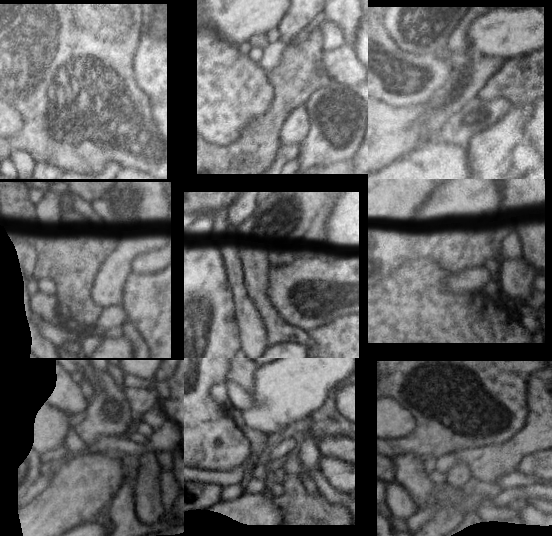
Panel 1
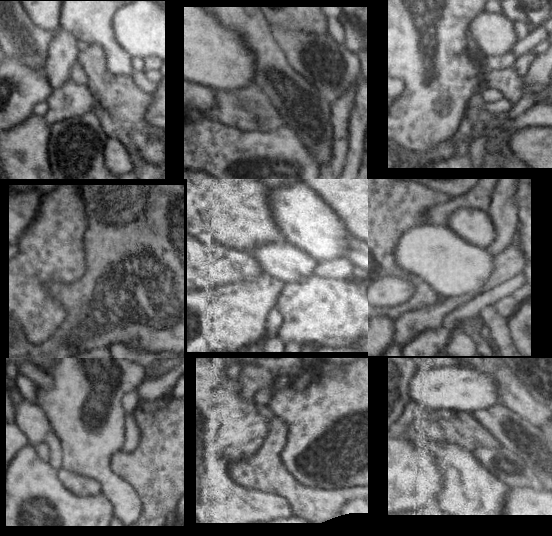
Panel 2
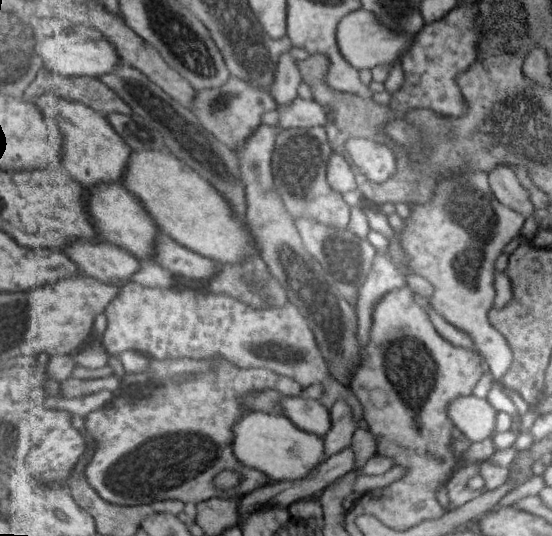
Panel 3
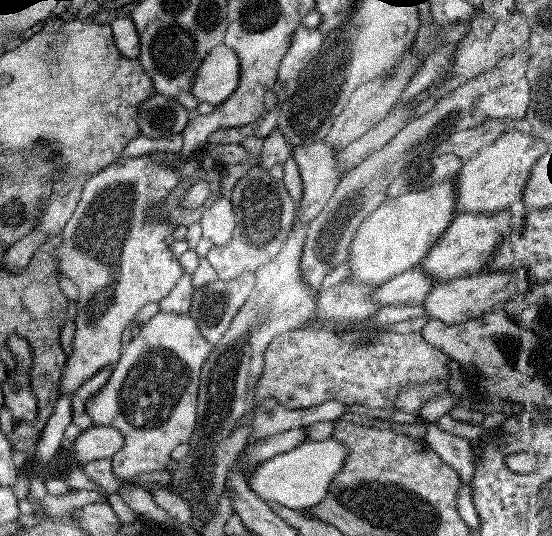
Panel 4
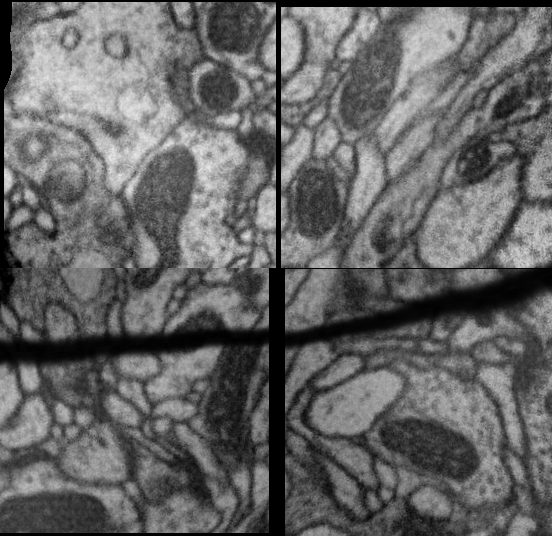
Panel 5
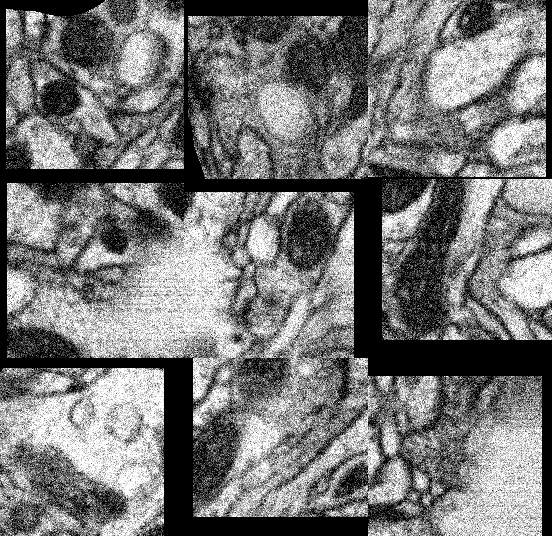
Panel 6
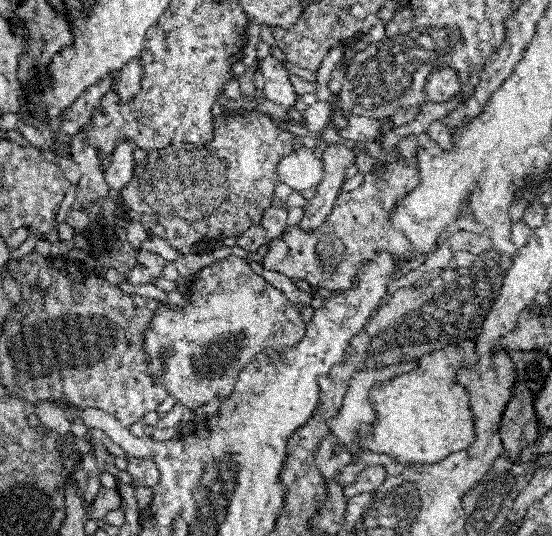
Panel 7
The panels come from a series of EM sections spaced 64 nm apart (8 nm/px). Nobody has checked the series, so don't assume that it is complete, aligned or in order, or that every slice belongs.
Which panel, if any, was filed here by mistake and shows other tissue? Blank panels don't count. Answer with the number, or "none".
7

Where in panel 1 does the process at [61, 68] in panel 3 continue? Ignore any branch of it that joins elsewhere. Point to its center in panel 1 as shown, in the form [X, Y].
[505, 33]

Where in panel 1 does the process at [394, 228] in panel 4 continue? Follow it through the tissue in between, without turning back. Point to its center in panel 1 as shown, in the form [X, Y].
[380, 191]

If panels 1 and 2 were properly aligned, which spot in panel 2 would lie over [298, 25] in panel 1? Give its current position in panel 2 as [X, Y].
[111, 52]

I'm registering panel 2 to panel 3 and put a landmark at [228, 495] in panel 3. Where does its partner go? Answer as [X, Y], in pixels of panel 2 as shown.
[387, 308]

